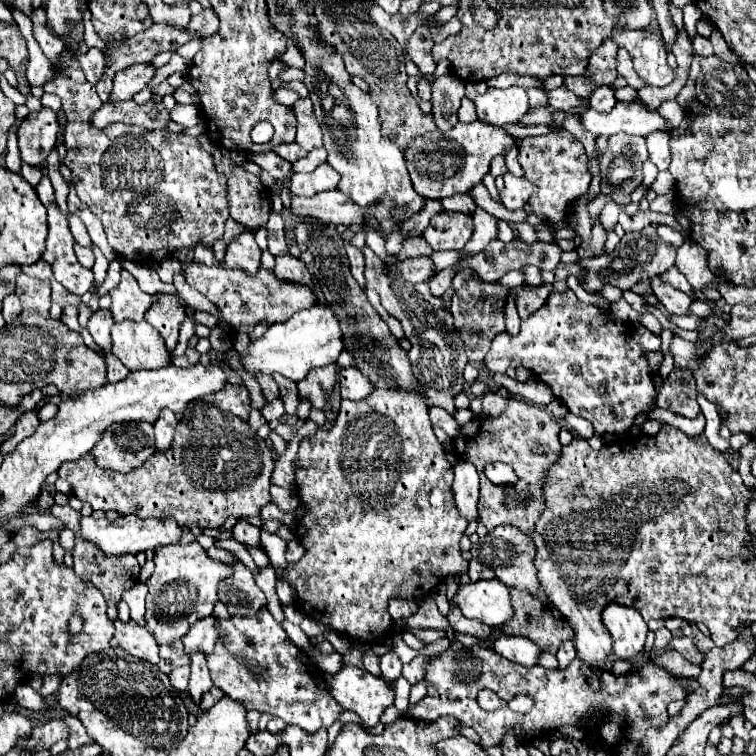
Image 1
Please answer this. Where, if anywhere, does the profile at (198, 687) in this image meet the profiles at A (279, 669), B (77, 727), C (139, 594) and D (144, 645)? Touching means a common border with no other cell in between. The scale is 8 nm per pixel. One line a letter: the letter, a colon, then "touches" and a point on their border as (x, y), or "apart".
A: touches (209, 670)
B: apart
C: apart
D: apart

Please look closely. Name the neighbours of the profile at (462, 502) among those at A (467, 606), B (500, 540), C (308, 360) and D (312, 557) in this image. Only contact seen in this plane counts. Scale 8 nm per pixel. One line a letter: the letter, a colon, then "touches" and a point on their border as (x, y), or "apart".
A: apart
B: apart
C: apart
D: touches (454, 497)

